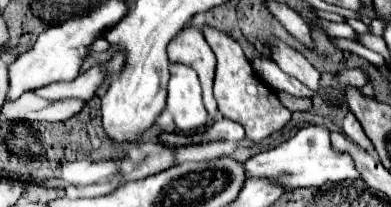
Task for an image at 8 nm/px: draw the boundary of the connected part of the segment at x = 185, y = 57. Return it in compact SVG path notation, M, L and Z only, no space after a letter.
M186 25L168 43L168 57L172 63L188 63L198 73L204 93L204 105L208 109L209 116L215 121L217 102L212 95L212 83L214 83L216 63L214 63L214 53L206 43L202 31L194 25Z

